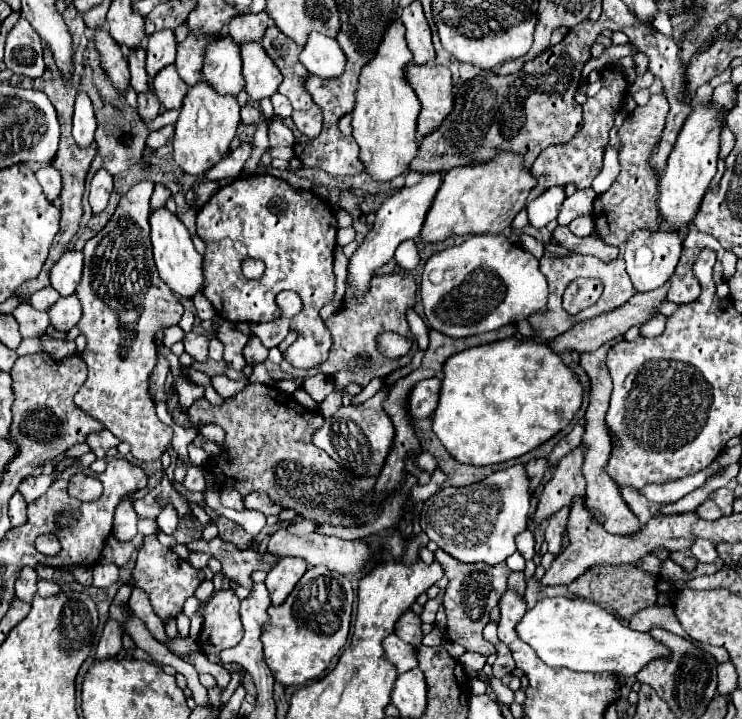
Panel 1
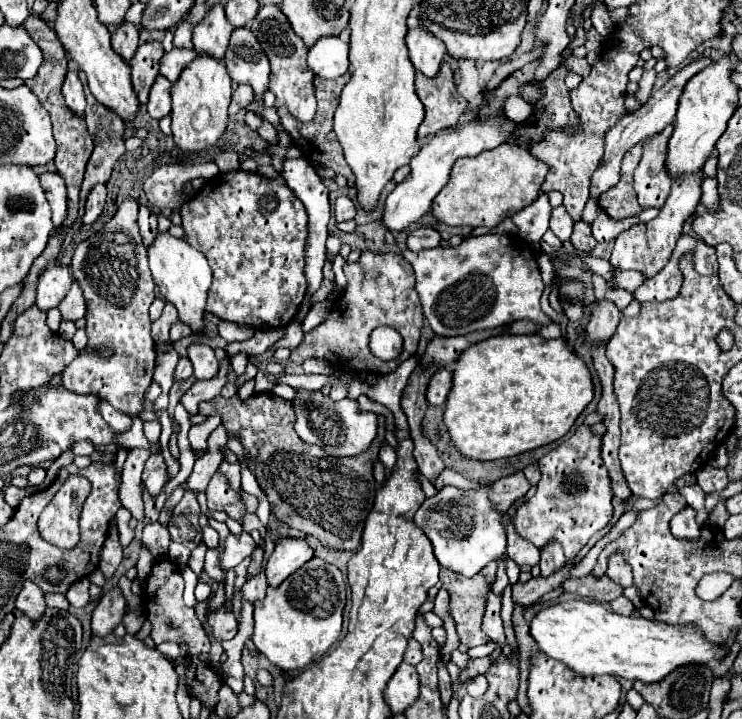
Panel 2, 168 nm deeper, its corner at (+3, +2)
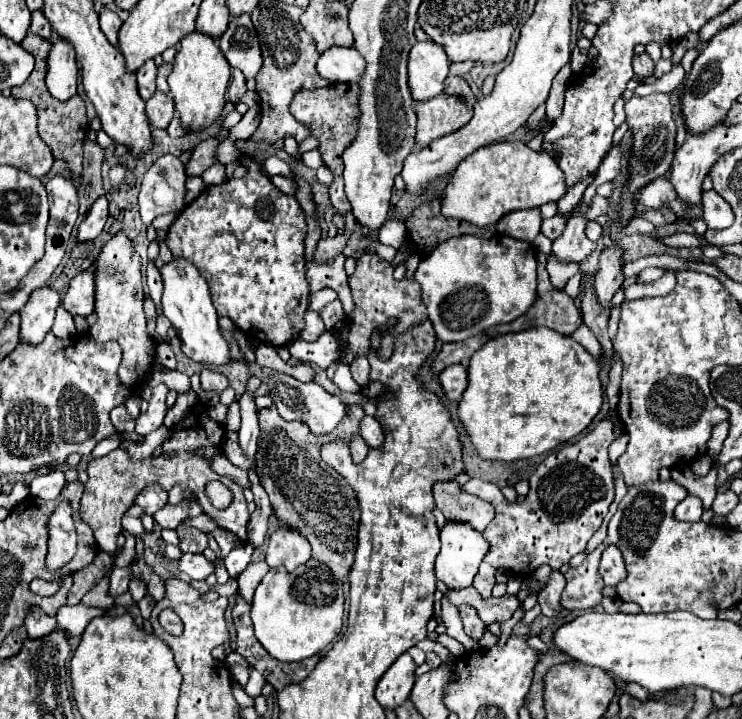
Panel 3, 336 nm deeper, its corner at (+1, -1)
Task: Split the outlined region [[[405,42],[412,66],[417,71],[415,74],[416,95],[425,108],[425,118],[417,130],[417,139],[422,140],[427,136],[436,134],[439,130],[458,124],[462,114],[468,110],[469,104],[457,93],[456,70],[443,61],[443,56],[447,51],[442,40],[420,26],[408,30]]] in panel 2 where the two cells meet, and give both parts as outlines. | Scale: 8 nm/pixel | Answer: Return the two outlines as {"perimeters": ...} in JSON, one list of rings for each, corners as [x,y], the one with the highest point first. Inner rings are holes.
{"perimeters":[[[[420,26],[408,30],[405,42],[415,71],[435,78],[443,64],[443,56],[447,53],[442,40]]],[[[443,61],[435,78],[429,78],[417,72],[415,74],[416,95],[422,101],[425,108],[425,118],[417,130],[417,139],[422,140],[427,136],[436,134],[439,130],[450,128],[458,124],[460,117],[468,110],[468,102],[457,93],[456,70]]]]}

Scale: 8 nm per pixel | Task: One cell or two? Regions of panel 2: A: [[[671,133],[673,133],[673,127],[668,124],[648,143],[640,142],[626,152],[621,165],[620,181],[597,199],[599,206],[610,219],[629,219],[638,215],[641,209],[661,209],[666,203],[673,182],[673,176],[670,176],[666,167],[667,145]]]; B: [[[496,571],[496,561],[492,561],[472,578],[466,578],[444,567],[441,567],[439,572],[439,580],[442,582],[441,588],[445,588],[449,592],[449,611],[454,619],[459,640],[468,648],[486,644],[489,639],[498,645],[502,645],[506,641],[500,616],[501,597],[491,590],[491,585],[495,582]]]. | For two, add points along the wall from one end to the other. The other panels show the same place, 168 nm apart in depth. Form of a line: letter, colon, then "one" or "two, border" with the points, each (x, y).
A: two, border (643, 142), (641, 157), (632, 177), (632, 187), (636, 194), (636, 201), (641, 208)
B: two, border (490, 588), (485, 597), (481, 624), (482, 630), (489, 638)

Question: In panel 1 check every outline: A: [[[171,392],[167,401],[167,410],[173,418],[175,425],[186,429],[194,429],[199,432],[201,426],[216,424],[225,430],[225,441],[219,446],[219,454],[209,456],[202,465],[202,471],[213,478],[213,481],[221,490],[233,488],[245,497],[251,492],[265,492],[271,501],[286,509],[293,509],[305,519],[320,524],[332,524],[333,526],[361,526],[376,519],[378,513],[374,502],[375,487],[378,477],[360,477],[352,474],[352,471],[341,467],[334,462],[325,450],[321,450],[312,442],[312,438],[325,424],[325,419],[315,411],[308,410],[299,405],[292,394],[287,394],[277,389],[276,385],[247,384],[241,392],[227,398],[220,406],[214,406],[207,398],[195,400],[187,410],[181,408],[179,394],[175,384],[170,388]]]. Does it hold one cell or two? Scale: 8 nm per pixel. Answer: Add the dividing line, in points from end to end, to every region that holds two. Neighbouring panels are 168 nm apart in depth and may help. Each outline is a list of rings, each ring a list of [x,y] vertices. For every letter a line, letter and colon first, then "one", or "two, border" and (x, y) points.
A: one

